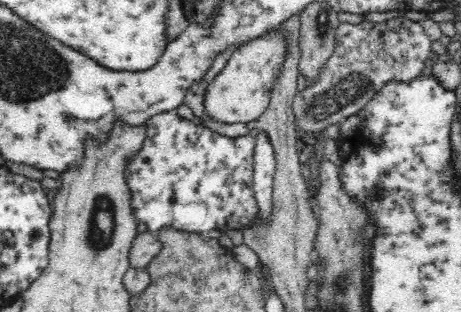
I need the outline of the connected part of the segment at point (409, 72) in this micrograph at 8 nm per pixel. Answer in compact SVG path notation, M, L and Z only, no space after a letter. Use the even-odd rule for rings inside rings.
M404 16L387 22L341 23L335 32L335 53L319 74L319 80L295 95L292 102L301 133L318 134L339 120L357 115L387 83L410 83L420 76L432 51L432 39L420 22Z

